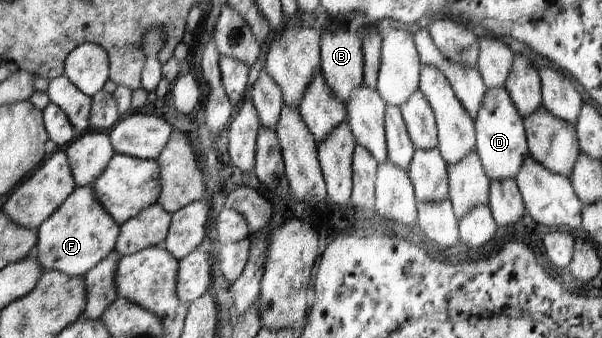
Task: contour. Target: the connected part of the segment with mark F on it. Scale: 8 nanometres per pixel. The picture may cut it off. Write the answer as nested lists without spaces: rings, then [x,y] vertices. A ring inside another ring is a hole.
[[[92,185],[77,187],[64,205],[46,222],[42,222],[37,231],[39,239],[33,255],[43,269],[58,270],[71,276],[84,277],[116,249],[121,228],[97,200],[95,187]]]

